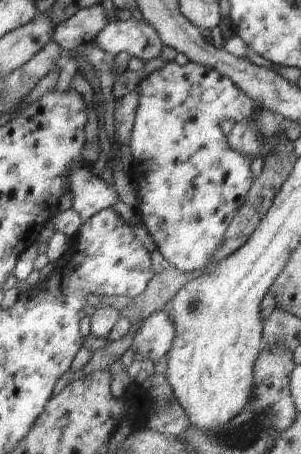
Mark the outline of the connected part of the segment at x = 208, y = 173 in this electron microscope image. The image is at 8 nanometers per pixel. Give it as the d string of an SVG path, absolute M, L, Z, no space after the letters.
M169 61L142 78L136 87L137 108L128 143L134 163L131 173L136 186L134 208L140 213L139 222L146 227L155 248L169 265L198 274L213 260L213 251L254 178L250 172L252 158L234 151L218 125L224 119L248 121L254 105L227 77L192 62L179 66Z

